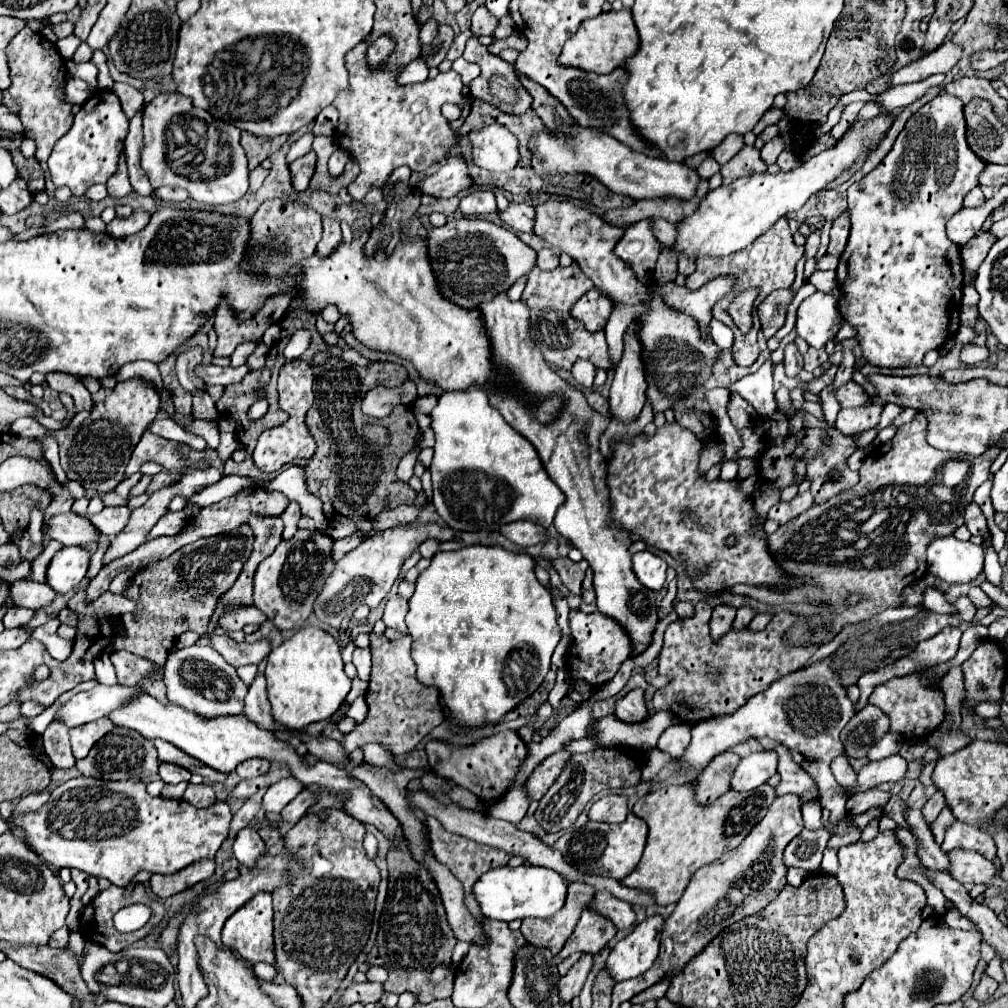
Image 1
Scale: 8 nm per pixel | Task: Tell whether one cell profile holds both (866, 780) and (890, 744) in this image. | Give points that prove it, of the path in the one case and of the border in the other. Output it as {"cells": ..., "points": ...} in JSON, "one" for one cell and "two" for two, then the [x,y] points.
{"cells":"two","points":[[866,762],[880,761],[884,758],[887,758],[888,756],[898,754]]}

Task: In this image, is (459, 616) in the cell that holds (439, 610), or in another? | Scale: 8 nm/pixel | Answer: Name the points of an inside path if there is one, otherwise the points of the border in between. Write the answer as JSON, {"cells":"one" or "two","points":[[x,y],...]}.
{"cells":"one","points":[[449,614]]}

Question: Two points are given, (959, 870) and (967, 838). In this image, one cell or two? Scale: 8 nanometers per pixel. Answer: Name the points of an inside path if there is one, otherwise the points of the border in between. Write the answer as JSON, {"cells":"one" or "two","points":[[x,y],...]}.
{"cells":"two","points":[[948,853],[950,850],[957,848],[966,849],[978,852],[984,858],[992,861]]}

